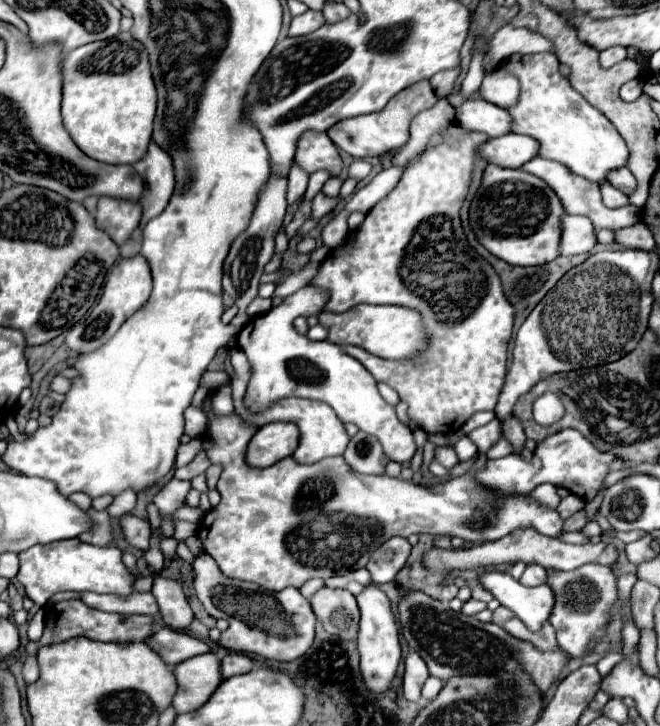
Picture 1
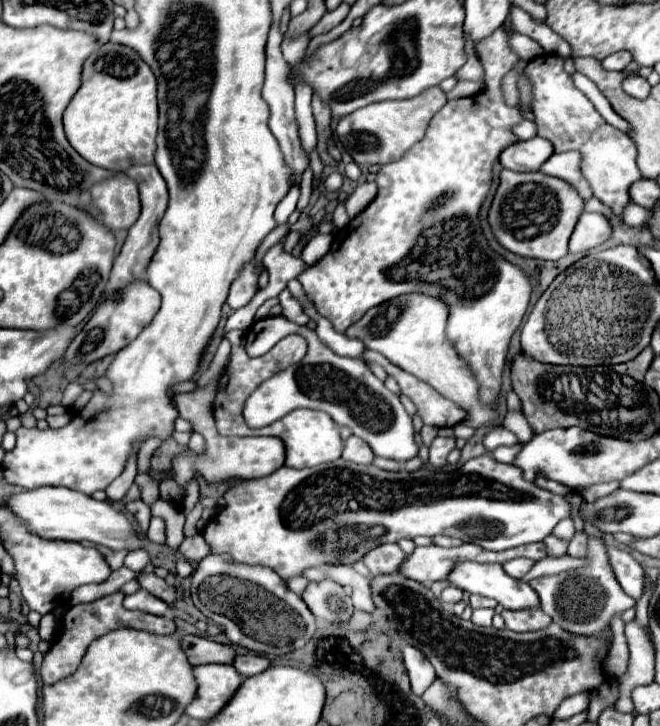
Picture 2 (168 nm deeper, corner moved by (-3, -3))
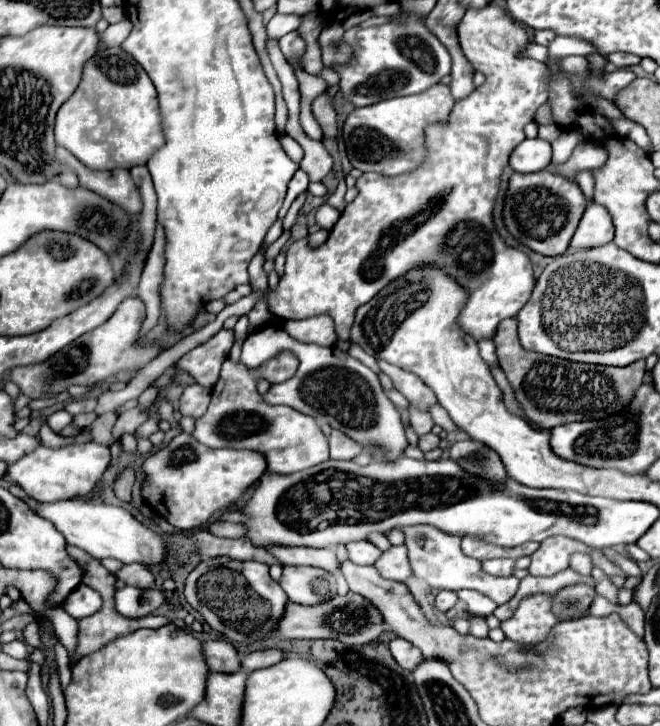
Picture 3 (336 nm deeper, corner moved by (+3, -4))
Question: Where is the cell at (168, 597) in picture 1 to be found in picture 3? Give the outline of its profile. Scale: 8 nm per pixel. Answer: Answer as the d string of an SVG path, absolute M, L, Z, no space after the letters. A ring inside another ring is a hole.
M125 564L115 572L115 578L139 588L147 588L153 584L153 576L143 564Z

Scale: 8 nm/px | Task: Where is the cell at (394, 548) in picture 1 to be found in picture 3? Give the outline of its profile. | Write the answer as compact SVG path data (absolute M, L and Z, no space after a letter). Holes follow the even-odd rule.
M359 540L359 542L349 542L347 544L347 554L349 554L351 562L365 566L365 564L373 564L379 558L381 550L377 546L373 546L371 542Z

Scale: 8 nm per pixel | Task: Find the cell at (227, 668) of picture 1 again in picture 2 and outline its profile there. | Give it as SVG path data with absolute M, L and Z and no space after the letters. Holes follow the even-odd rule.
M239 655L235 657L233 667L237 669L237 673L241 673L241 677L251 677L265 671L269 667L269 659L259 655Z

